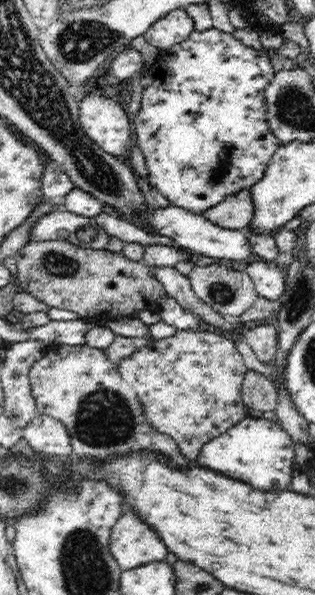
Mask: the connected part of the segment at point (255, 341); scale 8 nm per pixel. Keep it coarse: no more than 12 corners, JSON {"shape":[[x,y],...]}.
{"shape":[[276,324],[257,325],[241,340],[269,365],[278,349]]}

